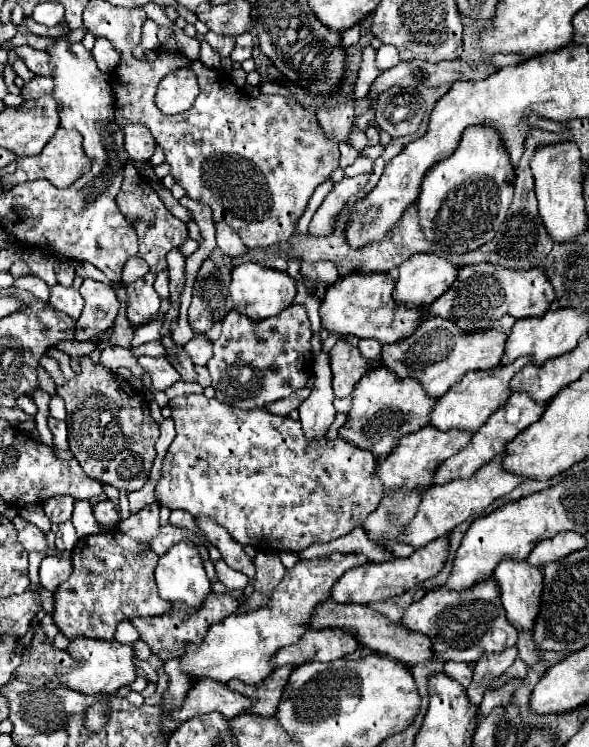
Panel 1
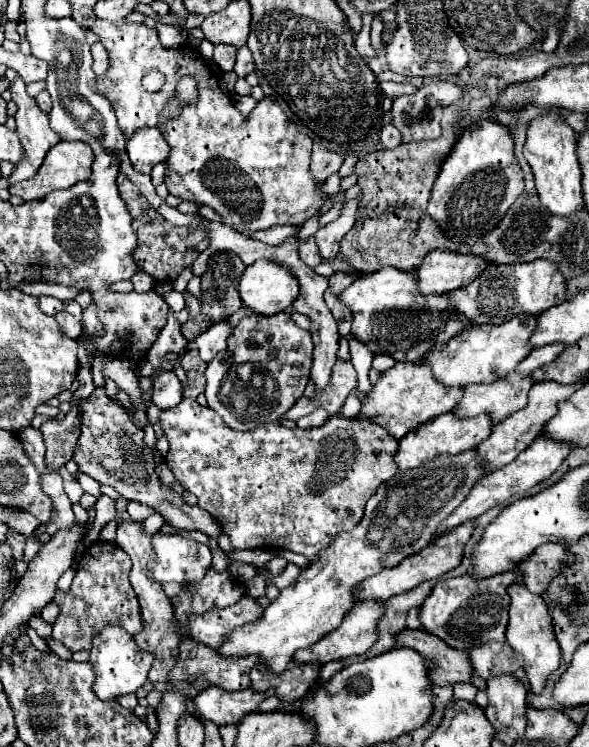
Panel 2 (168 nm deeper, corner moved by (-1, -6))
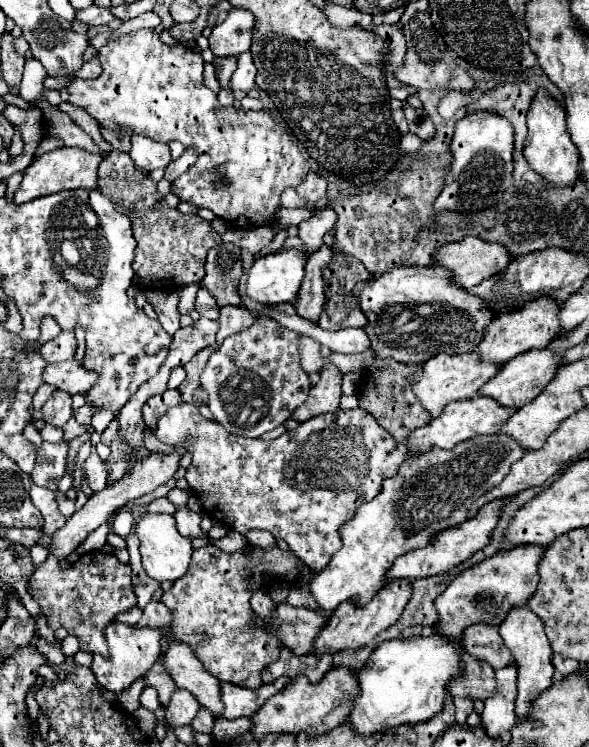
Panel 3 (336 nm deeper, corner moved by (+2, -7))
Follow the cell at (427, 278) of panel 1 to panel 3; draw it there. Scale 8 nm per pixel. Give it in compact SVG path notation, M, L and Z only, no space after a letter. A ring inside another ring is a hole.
M476 236L462 242L444 244L436 250L434 264L448 270L452 282L464 290L480 284L488 276L506 268L510 254L498 244L488 244Z

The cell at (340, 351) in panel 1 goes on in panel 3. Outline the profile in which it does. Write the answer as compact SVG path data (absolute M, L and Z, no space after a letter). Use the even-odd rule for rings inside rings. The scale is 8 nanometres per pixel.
M326 362L320 370L320 380L314 388L310 388L308 400L300 404L292 420L306 422L312 416L320 416L326 412L336 412L340 406L340 386L342 386L342 372L332 362Z

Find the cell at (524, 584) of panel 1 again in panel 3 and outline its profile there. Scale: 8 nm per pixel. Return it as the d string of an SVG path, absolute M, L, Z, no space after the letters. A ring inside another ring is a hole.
M514 606L500 626L500 636L504 644L512 650L516 656L516 668L518 668L518 698L516 698L516 716L524 718L528 716L528 704L536 700L544 690L552 686L554 680L554 666L552 666L552 648L544 632L544 622L528 610L528 606Z

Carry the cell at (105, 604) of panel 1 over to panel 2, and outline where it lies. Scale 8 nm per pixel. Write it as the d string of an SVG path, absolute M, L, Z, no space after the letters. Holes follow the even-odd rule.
M95 541L79 561L71 589L67 593L55 593L53 601L61 607L61 615L53 625L53 639L61 641L71 651L89 651L91 639L107 625L123 627L131 635L143 629L139 599L129 583L129 573L131 559L121 547L115 543Z

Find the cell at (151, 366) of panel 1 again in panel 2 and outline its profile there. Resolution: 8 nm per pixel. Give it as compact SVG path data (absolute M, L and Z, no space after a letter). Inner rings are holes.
M167 371L161 375L155 375L155 387L153 387L153 403L159 409L171 409L183 399L183 385L177 379L175 373Z

